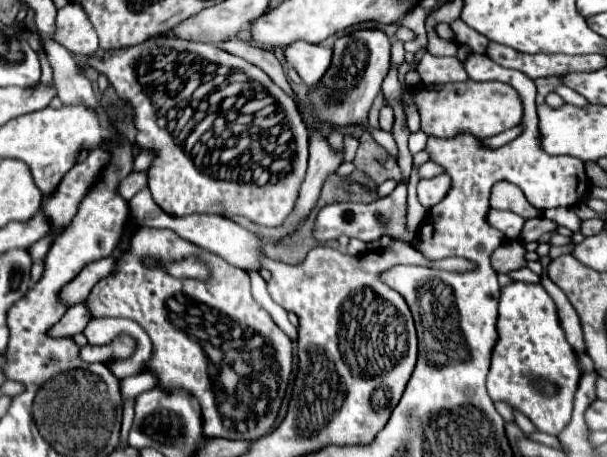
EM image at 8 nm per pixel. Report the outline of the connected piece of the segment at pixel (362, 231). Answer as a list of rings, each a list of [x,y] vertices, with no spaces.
[[[398,183],[388,196],[379,198],[371,204],[341,202],[341,204],[331,204],[331,206],[321,208],[321,212],[315,220],[313,234],[317,240],[331,240],[331,238],[339,238],[341,234],[345,234],[349,238],[359,238],[367,244],[381,240],[383,236],[389,236],[393,240],[401,240],[401,242],[407,242],[411,246],[417,246],[419,240],[415,238],[415,234],[411,234],[407,230],[407,184]]]

